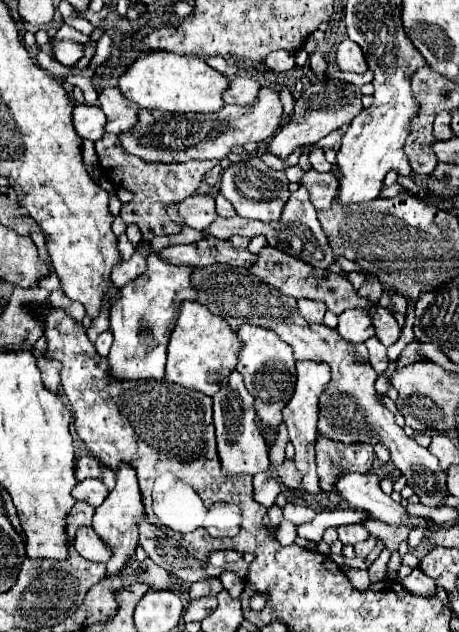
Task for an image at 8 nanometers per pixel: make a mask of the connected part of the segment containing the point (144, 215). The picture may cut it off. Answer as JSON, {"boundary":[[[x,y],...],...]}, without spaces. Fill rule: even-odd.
{"boundary":[[[106,134],[104,138],[100,138],[96,142],[96,154],[100,160],[100,166],[104,170],[104,174],[116,184],[122,186],[130,192],[134,192],[134,200],[130,204],[124,204],[120,210],[120,216],[126,224],[138,224],[142,230],[144,240],[152,240],[156,236],[164,236],[164,234],[174,234],[180,232],[182,226],[178,226],[176,222],[170,220],[170,216],[166,214],[166,206],[184,200],[186,196],[190,196],[194,192],[196,186],[200,186],[200,182],[204,180],[204,174],[214,168],[218,162],[214,160],[204,160],[204,162],[186,162],[186,164],[162,164],[162,162],[146,162],[138,156],[132,156],[128,152],[124,152],[120,140],[116,134]]]}

